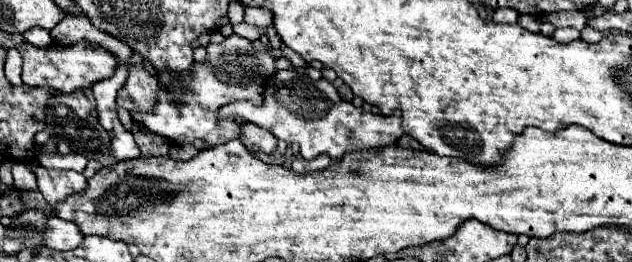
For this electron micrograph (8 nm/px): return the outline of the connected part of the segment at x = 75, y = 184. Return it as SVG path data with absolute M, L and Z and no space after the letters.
M44 167L36 169L36 179L44 199L56 207L68 195L74 195L86 187L86 177L78 171L50 171Z

